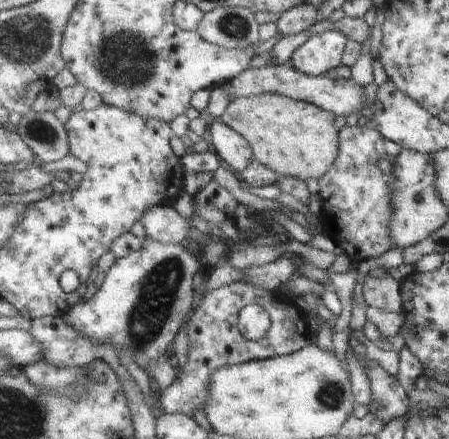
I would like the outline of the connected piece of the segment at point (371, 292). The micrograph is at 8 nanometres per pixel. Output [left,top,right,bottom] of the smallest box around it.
[360,274,405,313]

